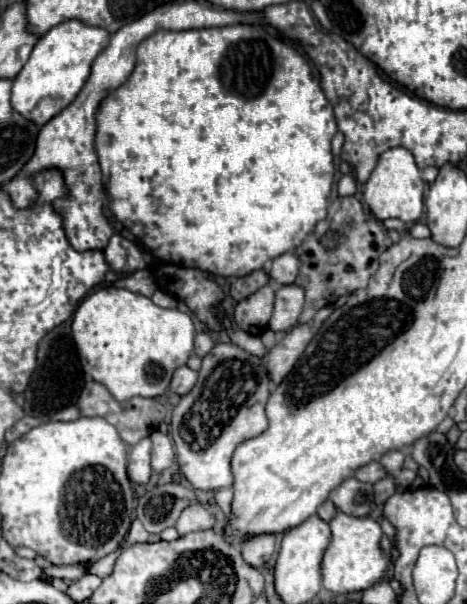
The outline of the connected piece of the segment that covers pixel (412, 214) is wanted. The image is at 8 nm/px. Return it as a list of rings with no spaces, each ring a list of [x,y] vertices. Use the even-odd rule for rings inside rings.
[[[390,148],[382,152],[376,168],[372,170],[368,182],[364,184],[364,202],[378,220],[398,218],[406,224],[414,224],[424,210],[424,182],[414,156],[406,148]]]

